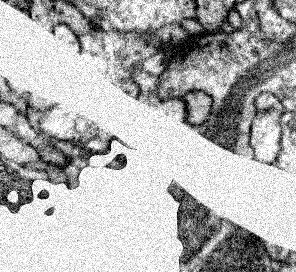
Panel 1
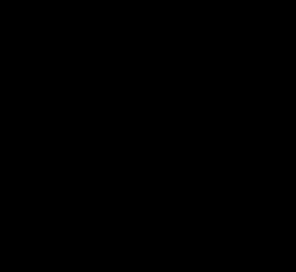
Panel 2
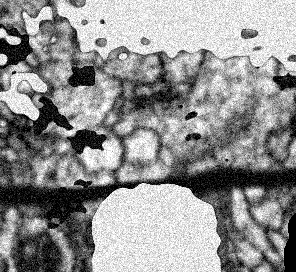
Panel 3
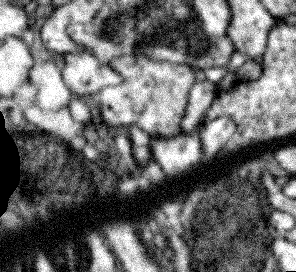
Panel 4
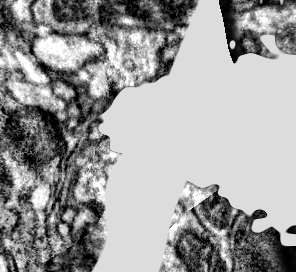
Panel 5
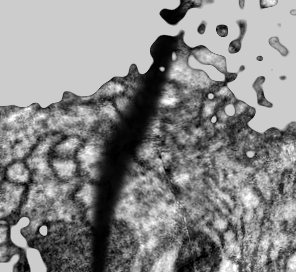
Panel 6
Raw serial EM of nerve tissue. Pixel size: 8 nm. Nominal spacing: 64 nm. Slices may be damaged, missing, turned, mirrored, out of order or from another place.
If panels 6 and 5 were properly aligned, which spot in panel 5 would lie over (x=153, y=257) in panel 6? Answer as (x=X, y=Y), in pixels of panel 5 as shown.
(x=168, y=266)

